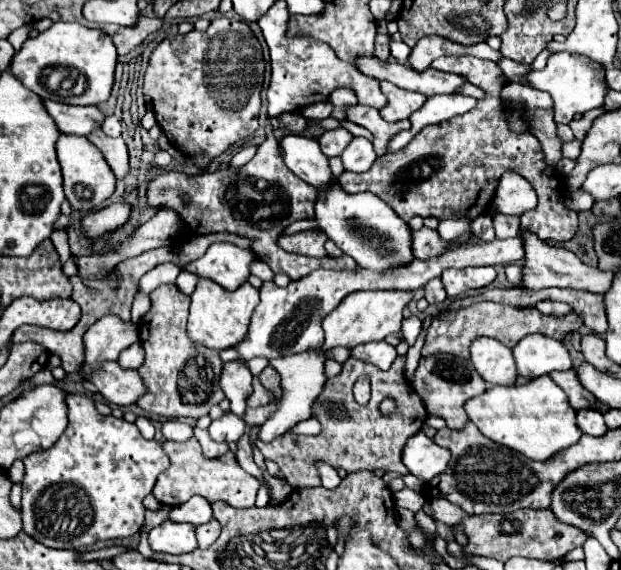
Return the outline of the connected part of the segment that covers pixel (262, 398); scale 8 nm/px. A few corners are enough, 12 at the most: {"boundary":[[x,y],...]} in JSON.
{"boundary":[[259,377],[253,379],[253,395],[249,407],[271,403],[273,393],[261,385]]}

